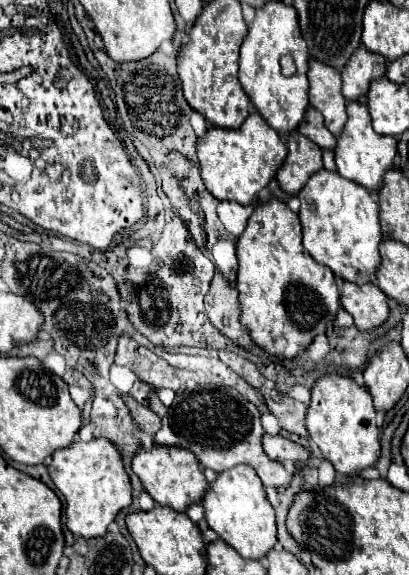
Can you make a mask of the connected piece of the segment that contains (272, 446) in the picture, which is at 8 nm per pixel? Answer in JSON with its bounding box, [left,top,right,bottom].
[262,434,308,464]

